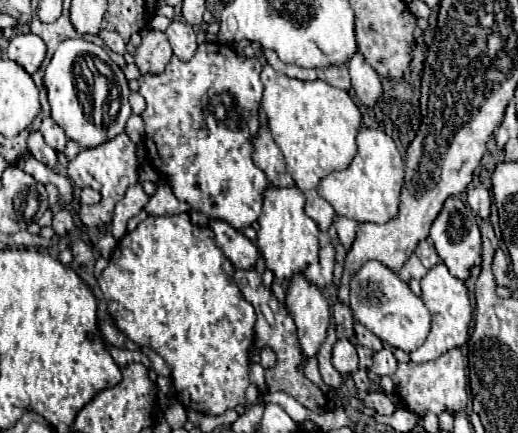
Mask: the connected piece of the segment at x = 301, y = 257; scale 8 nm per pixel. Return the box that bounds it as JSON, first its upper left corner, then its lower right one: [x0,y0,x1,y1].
[257,185,319,281]

